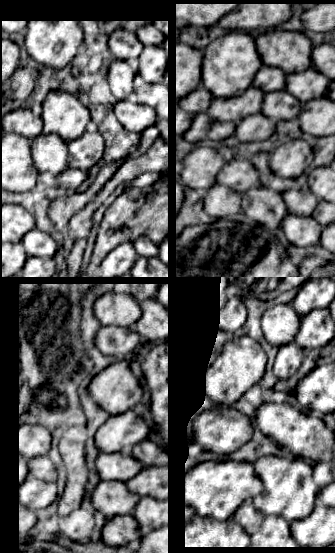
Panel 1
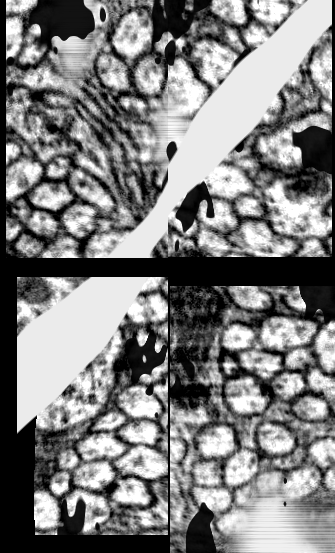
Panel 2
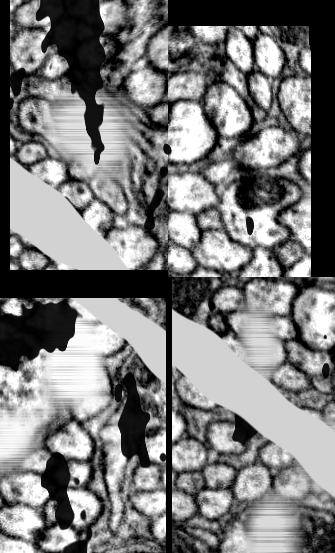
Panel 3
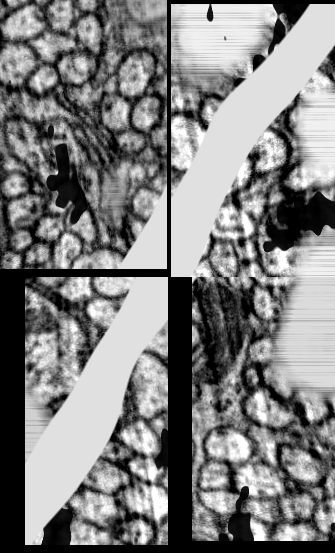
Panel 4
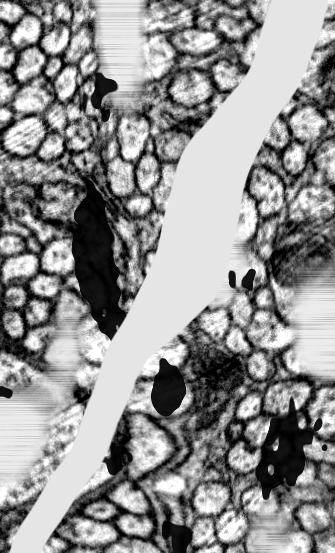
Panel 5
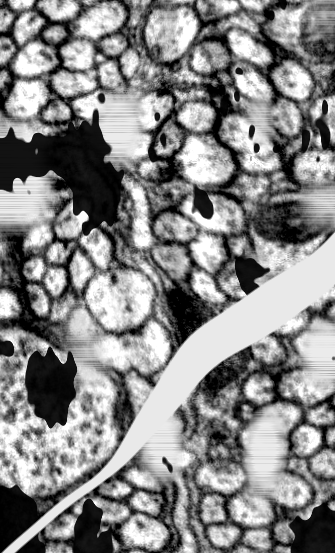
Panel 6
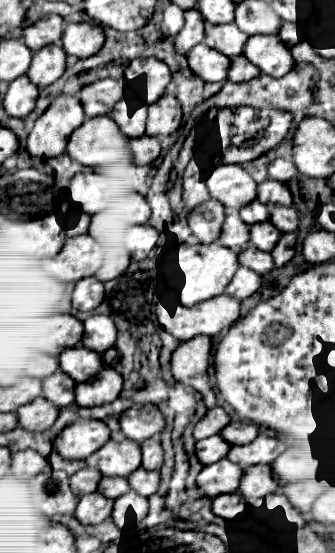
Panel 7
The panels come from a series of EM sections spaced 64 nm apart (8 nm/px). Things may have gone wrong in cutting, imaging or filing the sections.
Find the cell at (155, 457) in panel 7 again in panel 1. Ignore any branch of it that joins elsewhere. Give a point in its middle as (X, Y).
(41, 468)

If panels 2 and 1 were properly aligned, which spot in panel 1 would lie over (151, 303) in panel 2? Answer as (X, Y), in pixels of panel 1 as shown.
(103, 335)

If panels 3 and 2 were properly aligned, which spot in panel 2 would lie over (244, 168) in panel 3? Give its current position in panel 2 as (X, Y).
(288, 159)

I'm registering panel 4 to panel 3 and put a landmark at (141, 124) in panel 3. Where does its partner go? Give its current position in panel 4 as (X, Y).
(106, 149)

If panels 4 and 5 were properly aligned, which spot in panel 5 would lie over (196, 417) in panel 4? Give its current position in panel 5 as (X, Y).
(180, 476)

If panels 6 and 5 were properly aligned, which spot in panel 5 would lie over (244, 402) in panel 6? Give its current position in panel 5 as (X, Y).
(238, 420)

